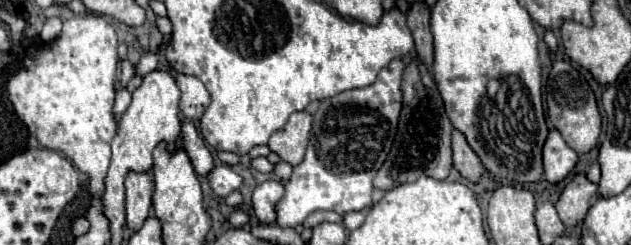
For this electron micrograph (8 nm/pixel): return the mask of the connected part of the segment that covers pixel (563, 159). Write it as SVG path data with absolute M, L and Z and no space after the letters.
M550 128L550 134L542 148L544 178L556 184L568 176L568 172L576 166L576 162L578 154L564 142L564 138L558 134L556 128Z

